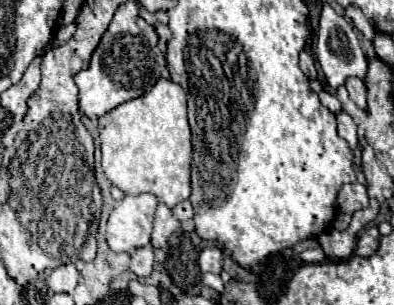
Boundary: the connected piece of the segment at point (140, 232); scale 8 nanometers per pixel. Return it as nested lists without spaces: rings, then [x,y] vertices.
[[[125,196],[111,212],[107,222],[107,244],[113,252],[129,252],[151,242],[157,196]]]

